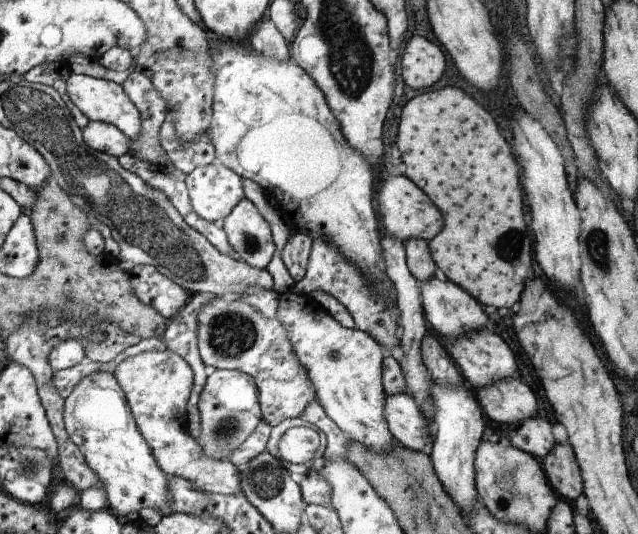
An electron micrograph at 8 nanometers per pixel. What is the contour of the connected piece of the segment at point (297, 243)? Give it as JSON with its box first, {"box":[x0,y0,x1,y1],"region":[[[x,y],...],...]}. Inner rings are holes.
{"box":[281,231,313,282],"region":[[[297,231],[287,239],[282,248],[281,257],[295,282],[299,282],[305,276],[313,240],[304,231]]]}

